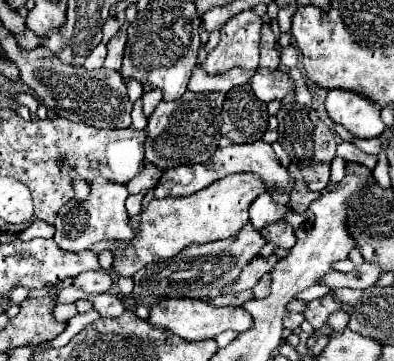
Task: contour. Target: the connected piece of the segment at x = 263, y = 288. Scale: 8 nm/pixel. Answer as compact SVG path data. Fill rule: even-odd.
M269 275L261 277L259 283L253 287L253 297L255 297L255 299L267 297L267 295L269 295L269 285L271 285L271 277L269 277Z

